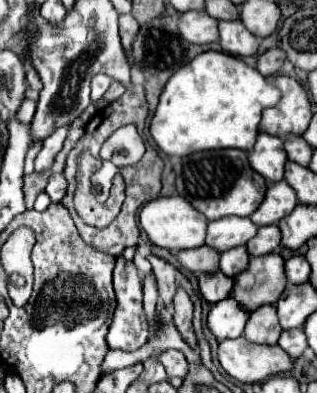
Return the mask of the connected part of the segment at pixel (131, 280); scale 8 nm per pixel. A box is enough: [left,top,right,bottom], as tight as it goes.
[106,256,150,352]

